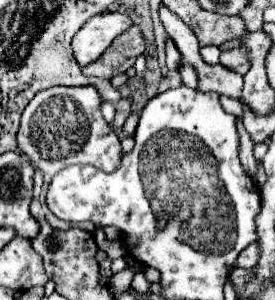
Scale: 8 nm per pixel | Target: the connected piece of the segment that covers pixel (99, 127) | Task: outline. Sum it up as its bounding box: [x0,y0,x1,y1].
[17,87,121,233]

